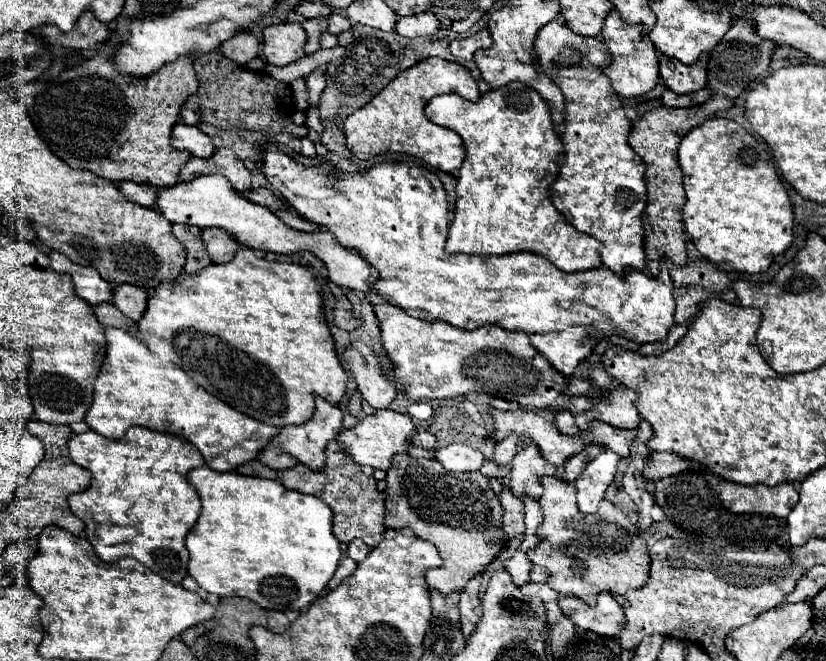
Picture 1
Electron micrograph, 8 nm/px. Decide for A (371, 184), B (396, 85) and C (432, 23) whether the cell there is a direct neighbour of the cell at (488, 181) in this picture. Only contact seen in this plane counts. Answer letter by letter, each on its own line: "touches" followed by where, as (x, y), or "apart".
A: touches (513, 252)
B: touches (448, 127)
C: apart

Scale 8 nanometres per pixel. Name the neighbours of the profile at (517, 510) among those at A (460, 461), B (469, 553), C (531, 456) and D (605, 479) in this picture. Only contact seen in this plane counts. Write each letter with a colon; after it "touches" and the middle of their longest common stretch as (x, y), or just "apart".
A: apart
B: touches (502, 518)
C: touches (512, 493)
D: apart

